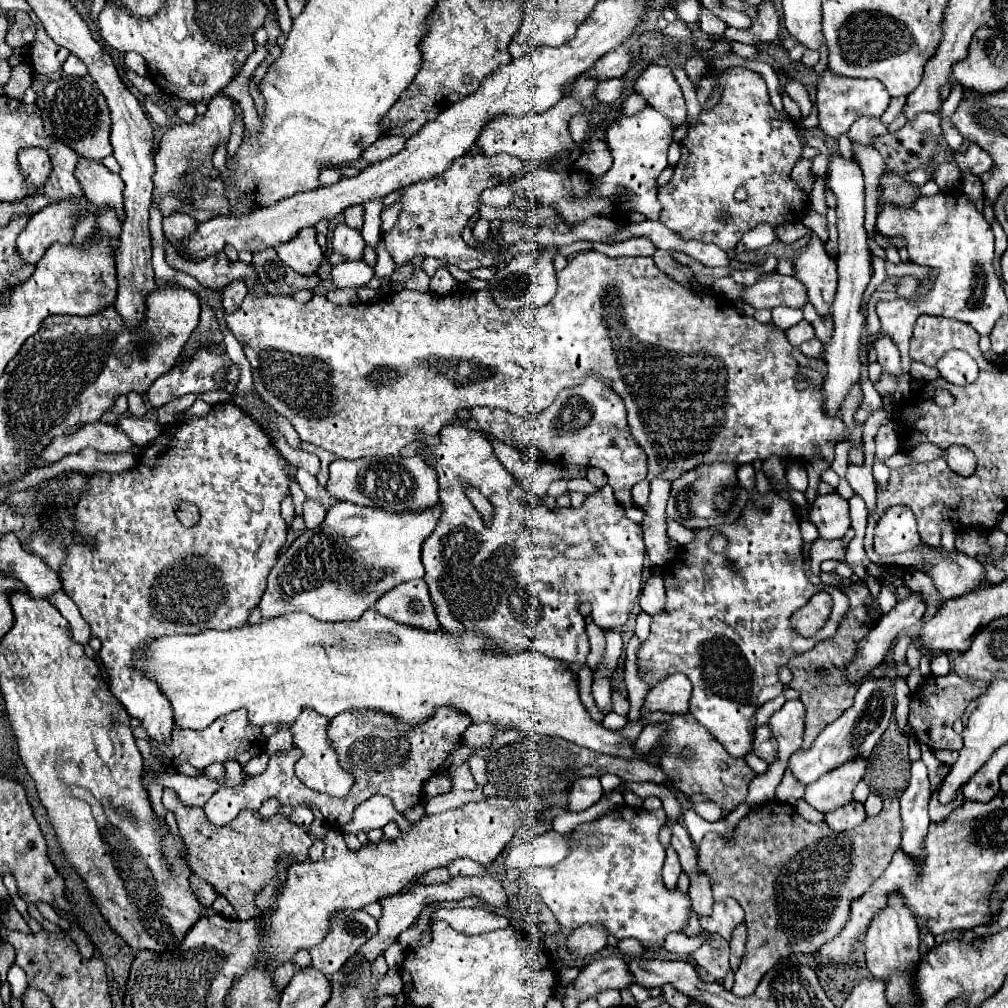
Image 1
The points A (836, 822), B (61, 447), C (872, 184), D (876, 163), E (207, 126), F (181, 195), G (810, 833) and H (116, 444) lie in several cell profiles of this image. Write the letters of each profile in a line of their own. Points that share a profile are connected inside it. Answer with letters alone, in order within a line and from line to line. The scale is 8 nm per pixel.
A
B H
C D
E F
G

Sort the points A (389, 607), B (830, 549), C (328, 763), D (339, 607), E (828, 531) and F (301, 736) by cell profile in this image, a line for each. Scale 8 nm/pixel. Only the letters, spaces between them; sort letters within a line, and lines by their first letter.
A
B
C F
D
E

